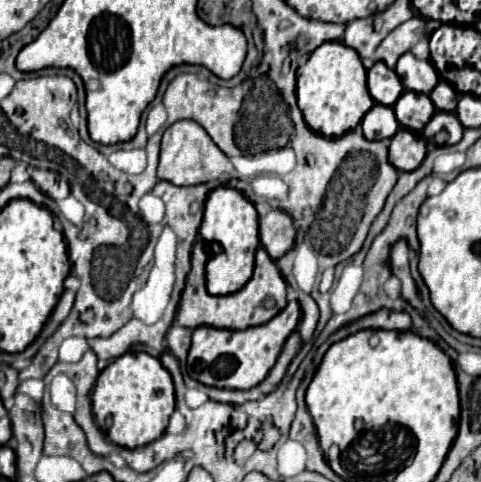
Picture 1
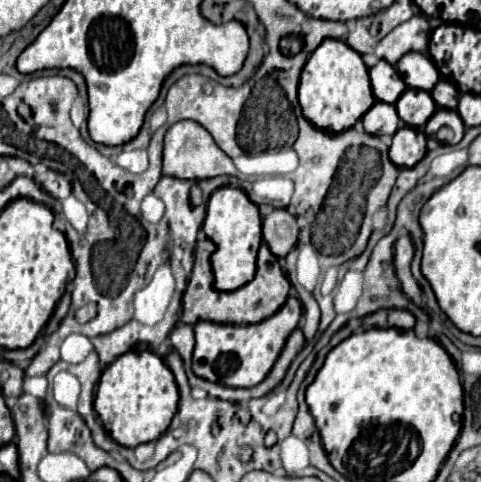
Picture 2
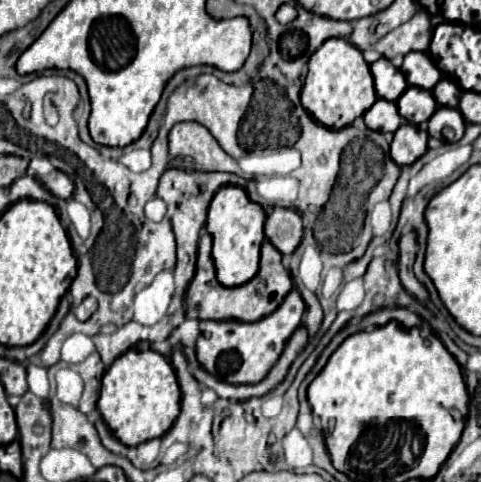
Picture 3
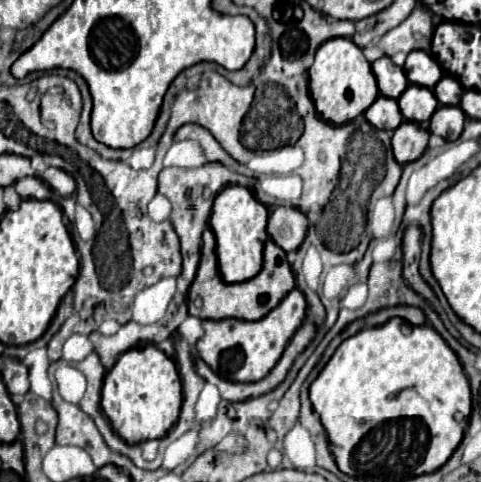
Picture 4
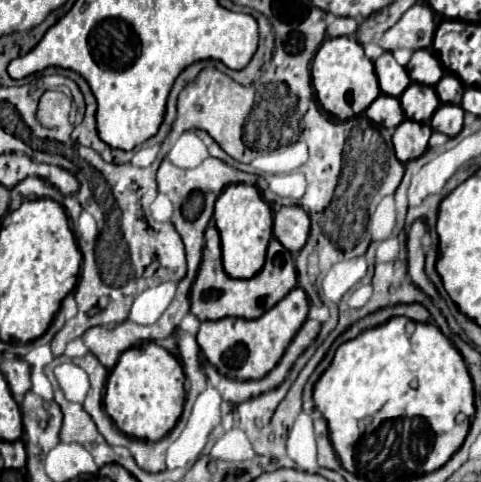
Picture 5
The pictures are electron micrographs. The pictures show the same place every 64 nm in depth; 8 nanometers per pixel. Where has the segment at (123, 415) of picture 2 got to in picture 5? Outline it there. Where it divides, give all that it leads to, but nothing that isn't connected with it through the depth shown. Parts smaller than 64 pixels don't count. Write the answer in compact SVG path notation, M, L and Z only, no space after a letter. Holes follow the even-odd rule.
M156 342L134 346L120 356L118 364L110 372L106 384L104 408L124 434L156 442L176 426L182 414L186 398L184 380L186 376L180 360L174 354L170 354L166 348L158 346Z

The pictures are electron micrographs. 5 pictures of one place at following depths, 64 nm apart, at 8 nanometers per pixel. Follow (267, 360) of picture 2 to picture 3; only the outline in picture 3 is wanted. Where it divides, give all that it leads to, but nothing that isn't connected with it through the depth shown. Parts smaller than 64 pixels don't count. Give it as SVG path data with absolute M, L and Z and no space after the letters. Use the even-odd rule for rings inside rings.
M294 288L276 312L264 316L258 322L238 322L238 320L204 320L200 322L202 336L196 342L198 362L222 382L230 384L256 384L280 358L288 338L300 326L306 304L298 290Z

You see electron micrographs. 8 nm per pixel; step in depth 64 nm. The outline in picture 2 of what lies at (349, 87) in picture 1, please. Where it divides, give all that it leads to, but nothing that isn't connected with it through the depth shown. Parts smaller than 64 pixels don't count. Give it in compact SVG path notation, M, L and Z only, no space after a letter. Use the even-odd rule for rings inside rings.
M336 38L324 40L310 56L300 76L298 96L304 116L316 128L326 132L342 132L354 126L356 120L360 120L368 112L368 108L372 108L372 104L376 102L376 98L372 96L368 68L362 62L362 56L354 48L350 48L344 40Z

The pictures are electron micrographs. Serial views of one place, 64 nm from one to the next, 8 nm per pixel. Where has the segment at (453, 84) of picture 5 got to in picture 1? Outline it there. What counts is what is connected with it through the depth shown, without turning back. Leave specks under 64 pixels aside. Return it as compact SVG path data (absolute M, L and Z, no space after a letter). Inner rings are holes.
M444 80L438 82L438 86L430 92L430 98L432 98L432 102L438 110L444 110L444 112L454 112L456 110L458 92L452 88L452 84L448 84Z

